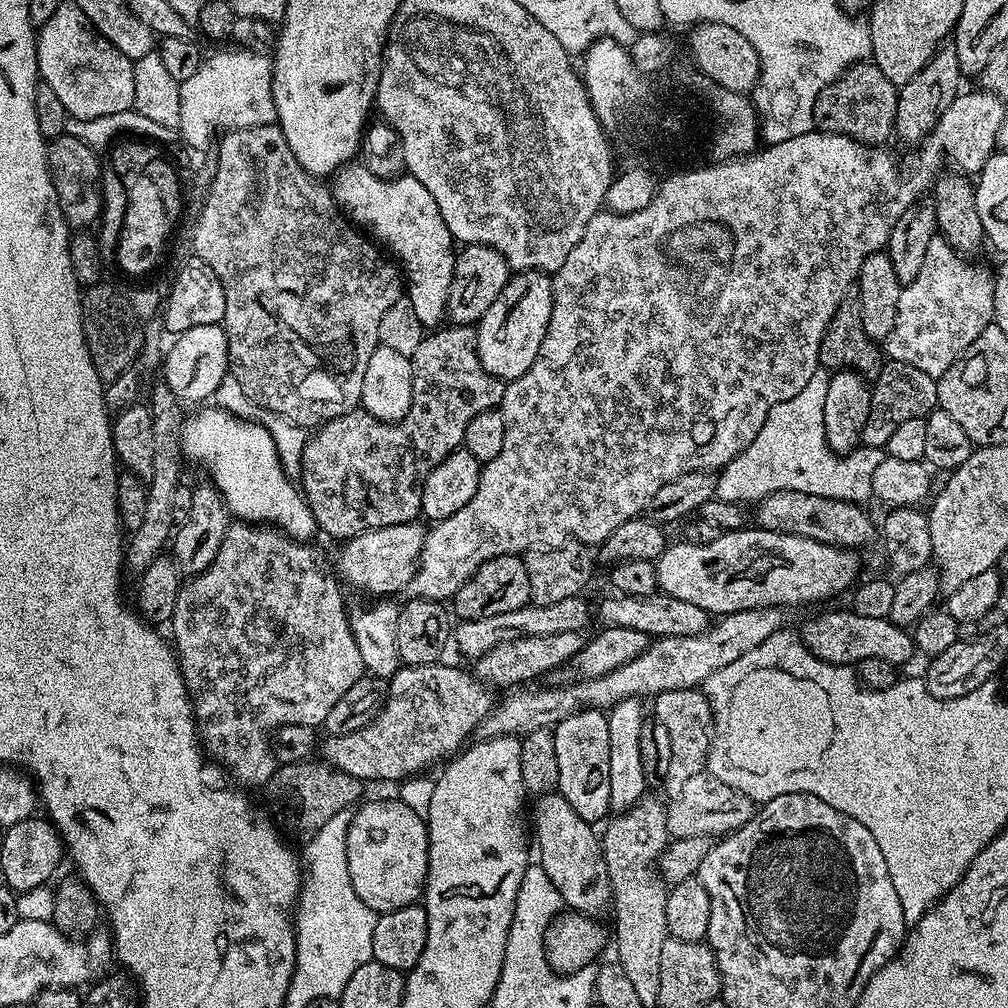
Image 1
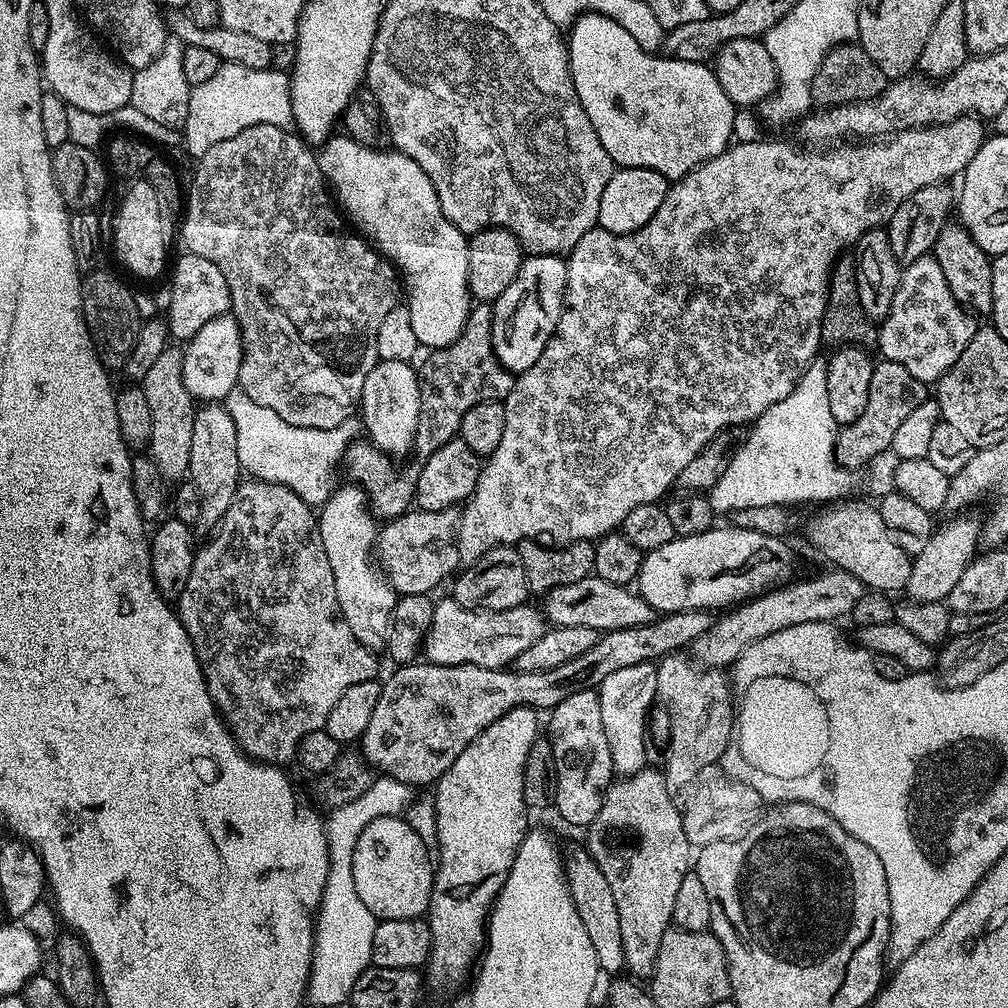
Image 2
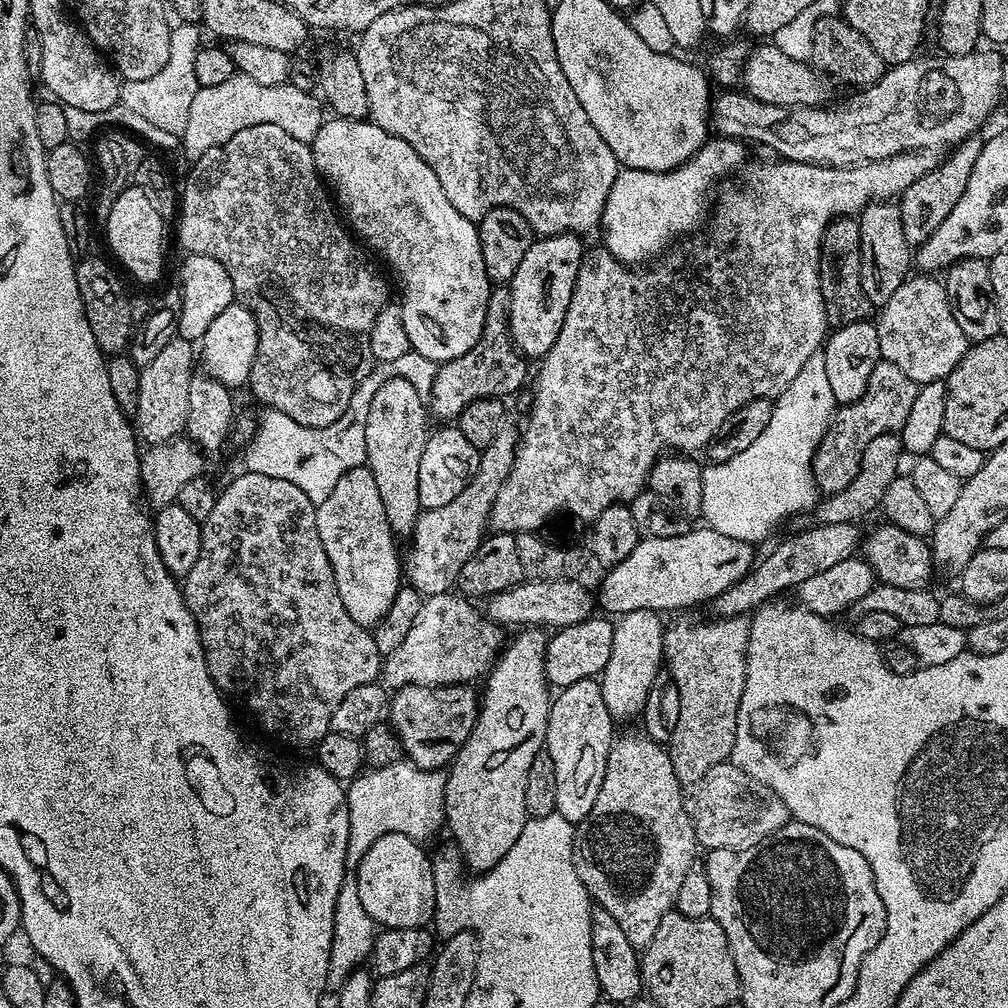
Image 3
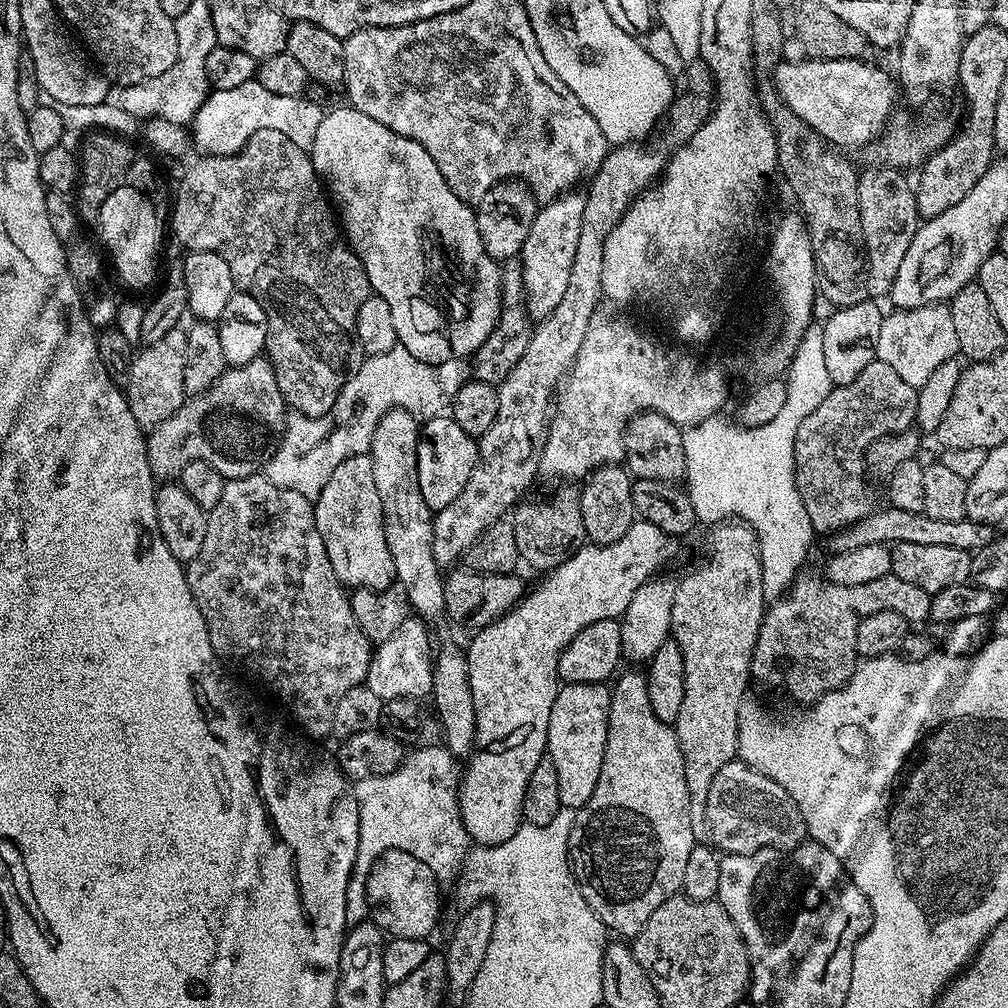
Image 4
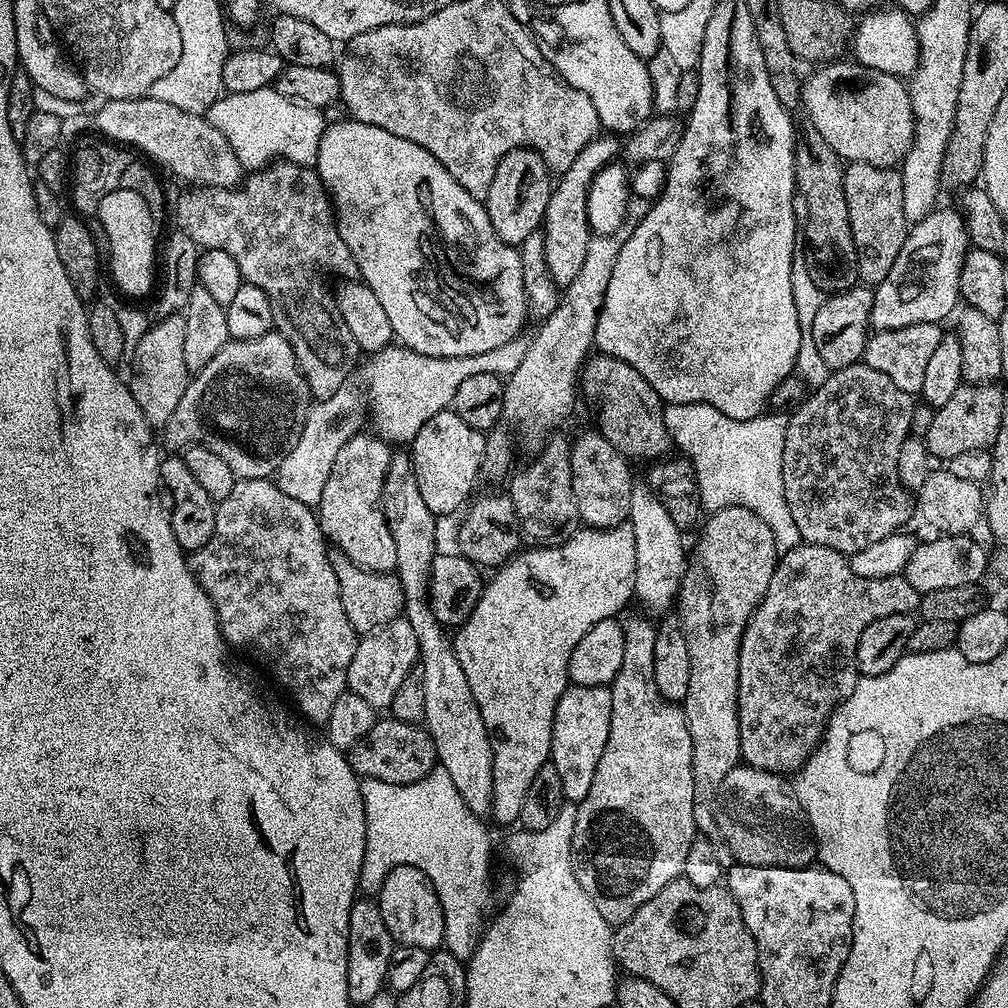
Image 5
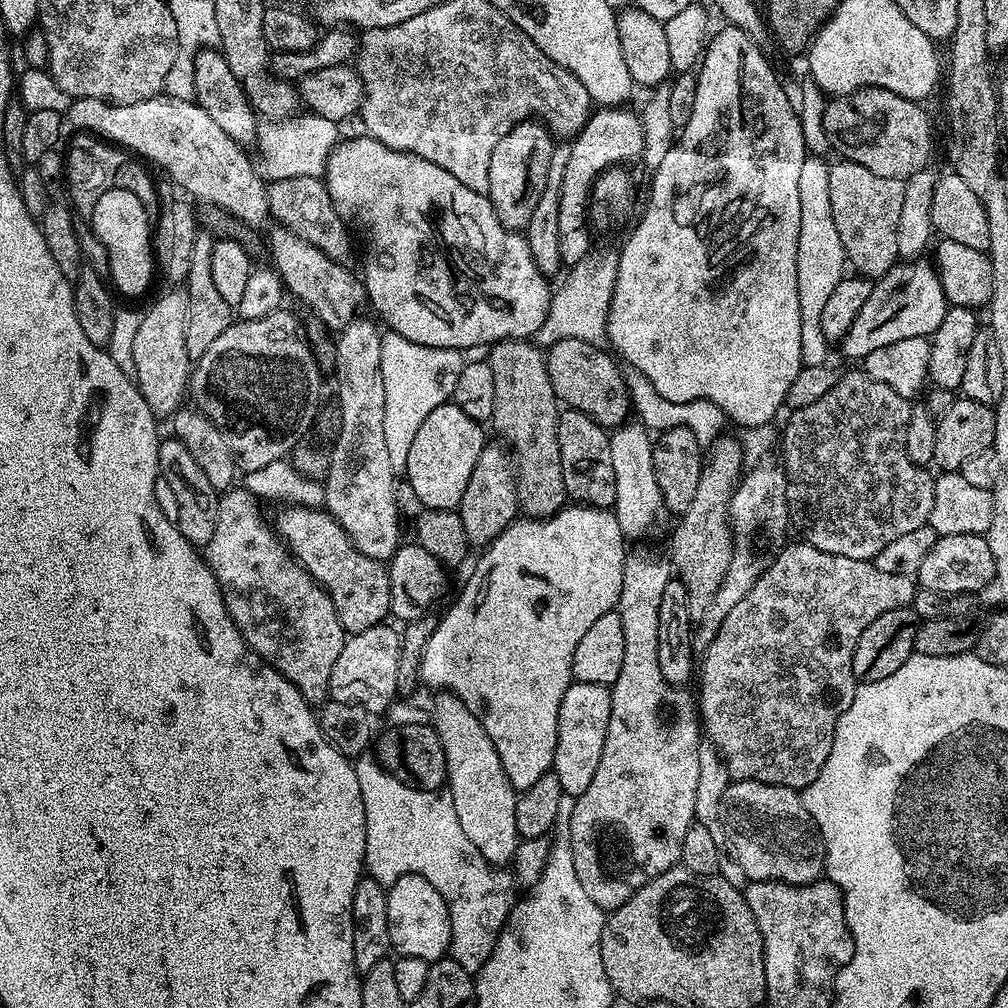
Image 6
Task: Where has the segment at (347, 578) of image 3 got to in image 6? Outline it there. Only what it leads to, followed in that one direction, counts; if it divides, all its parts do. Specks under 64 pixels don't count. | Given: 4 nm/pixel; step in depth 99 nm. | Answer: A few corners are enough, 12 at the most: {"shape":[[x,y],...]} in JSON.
{"shape":[[339,329],[323,507],[370,558],[402,543],[381,329]]}

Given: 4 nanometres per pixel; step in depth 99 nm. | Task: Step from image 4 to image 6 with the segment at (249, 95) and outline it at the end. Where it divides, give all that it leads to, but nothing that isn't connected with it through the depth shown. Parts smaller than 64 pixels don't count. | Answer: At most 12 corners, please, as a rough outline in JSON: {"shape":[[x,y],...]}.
{"shape":[[297,114],[261,123],[268,182],[321,178],[336,121]]}

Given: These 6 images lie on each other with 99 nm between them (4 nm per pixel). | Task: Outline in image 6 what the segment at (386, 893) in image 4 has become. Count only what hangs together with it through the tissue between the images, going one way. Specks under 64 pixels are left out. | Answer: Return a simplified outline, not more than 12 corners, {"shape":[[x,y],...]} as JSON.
{"shape":[[418,874],[386,891],[391,951],[445,959],[452,923]]}

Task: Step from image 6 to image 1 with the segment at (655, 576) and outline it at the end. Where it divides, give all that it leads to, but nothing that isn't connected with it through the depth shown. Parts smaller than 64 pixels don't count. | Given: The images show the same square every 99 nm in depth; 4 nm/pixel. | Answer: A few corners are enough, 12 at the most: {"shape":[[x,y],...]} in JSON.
{"shape":[[665,801],[613,815],[602,843],[614,948],[656,1003],[669,885]]}

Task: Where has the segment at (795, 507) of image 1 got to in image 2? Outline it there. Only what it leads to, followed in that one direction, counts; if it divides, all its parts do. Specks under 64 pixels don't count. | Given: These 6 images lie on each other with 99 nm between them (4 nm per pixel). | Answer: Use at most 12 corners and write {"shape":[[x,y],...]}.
{"shape":[[828,502],[804,536],[865,589],[898,594],[912,557],[875,503]]}

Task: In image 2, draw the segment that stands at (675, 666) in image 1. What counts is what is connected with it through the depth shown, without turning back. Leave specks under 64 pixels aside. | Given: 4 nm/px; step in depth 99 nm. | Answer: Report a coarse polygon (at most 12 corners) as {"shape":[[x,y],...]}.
{"shape":[[849,572],[793,579],[725,611],[691,644],[724,670],[766,634],[851,617]]}

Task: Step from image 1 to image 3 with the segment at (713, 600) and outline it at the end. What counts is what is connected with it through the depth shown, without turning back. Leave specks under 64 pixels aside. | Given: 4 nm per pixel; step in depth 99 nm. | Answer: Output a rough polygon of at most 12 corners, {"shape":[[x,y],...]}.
{"shape":[[693,527],[603,574],[605,613],[707,605],[753,545]]}

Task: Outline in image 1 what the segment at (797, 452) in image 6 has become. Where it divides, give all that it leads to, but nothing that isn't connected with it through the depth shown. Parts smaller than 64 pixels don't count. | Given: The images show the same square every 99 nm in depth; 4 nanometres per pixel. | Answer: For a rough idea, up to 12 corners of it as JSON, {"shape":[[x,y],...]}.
{"shape":[[888,360],[871,385],[861,445],[938,406],[937,377]]}

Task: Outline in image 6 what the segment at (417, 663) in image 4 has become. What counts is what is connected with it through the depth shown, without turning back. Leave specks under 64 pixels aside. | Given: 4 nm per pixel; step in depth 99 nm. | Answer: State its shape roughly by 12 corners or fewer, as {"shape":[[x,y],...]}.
{"shape":[[401,633],[349,635],[331,699],[379,714],[397,699]]}

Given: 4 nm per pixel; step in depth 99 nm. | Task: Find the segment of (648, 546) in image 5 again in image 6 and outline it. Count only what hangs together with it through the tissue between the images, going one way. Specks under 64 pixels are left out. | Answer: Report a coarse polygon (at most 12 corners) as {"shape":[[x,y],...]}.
{"shape":[[639,422],[609,435],[614,511],[625,537],[664,508],[653,437]]}

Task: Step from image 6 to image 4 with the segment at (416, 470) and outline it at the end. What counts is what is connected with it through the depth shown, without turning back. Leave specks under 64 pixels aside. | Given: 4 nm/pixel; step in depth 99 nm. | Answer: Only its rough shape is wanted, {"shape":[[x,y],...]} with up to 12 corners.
{"shape":[[451,415],[423,421],[418,486],[441,512],[470,482],[477,441]]}

